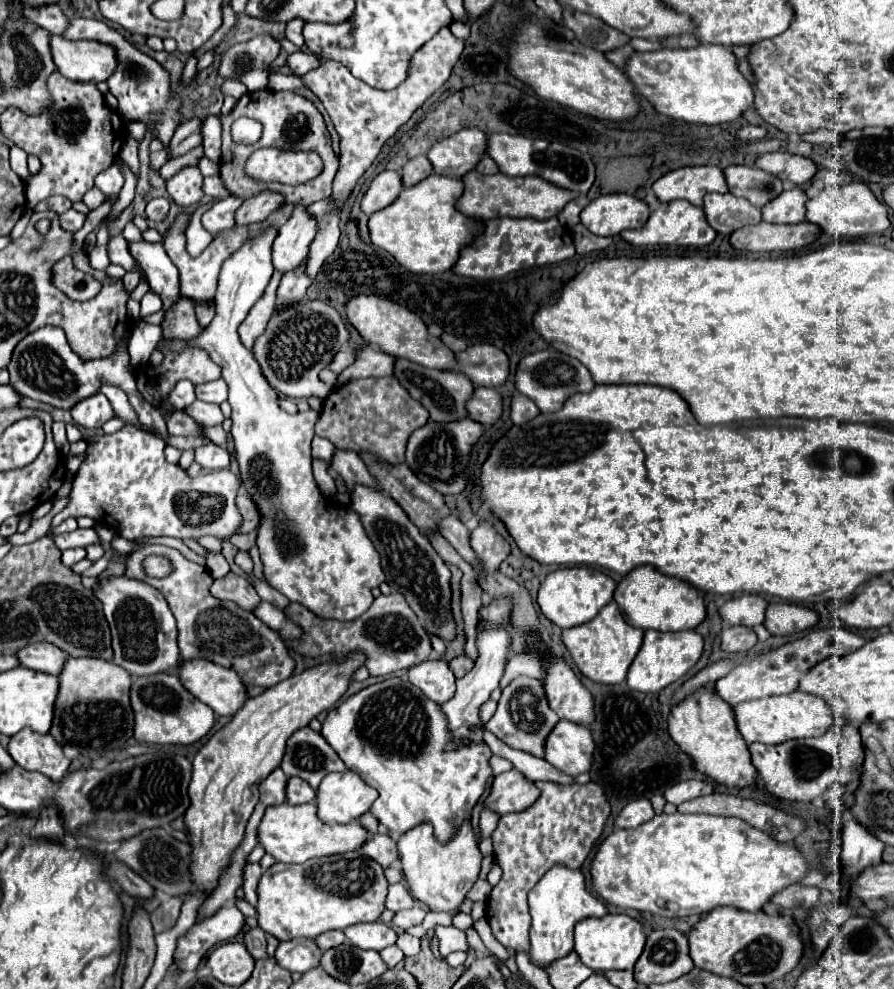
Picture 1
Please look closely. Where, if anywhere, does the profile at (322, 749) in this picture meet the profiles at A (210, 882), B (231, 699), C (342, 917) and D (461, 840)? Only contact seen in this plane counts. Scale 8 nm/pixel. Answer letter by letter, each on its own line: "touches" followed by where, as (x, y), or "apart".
A: touches (287, 741)
B: apart
C: apart
D: apart

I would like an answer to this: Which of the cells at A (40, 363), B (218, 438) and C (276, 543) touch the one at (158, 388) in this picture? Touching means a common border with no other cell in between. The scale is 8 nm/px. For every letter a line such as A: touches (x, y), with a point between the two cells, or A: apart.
A: touches (142, 394)
B: apart
C: touches (203, 350)

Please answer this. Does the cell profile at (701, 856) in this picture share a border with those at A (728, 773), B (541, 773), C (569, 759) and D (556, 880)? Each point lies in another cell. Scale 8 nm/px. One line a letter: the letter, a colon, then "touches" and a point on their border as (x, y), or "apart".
A: apart
B: apart
C: apart
D: touches (598, 897)

